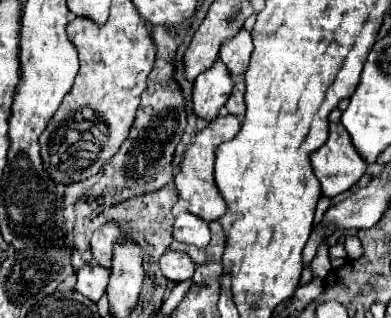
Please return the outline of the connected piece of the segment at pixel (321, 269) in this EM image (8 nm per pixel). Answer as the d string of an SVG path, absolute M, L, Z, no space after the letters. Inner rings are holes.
M320 244L318 246L318 252L316 252L314 260L312 260L312 270L314 270L314 274L318 278L324 278L330 272L330 268L332 266L330 266L330 256L328 256L328 246Z

